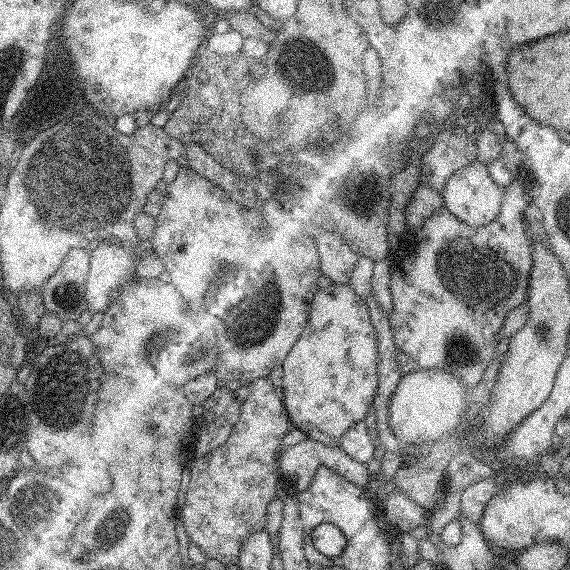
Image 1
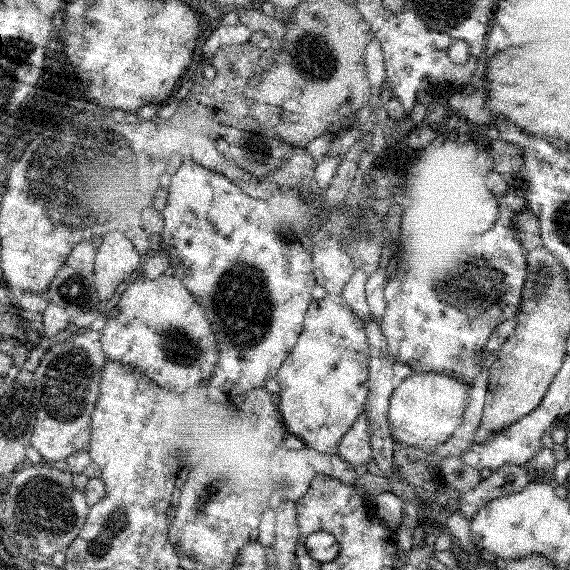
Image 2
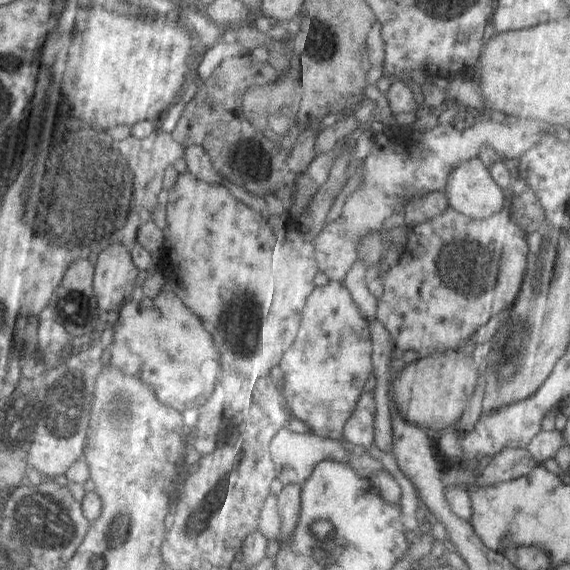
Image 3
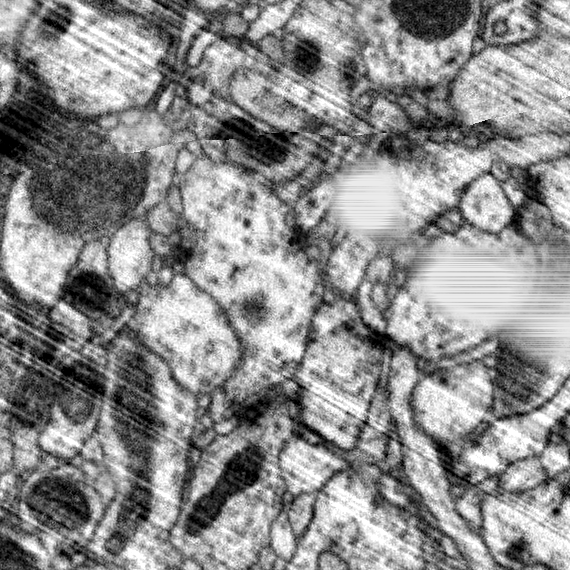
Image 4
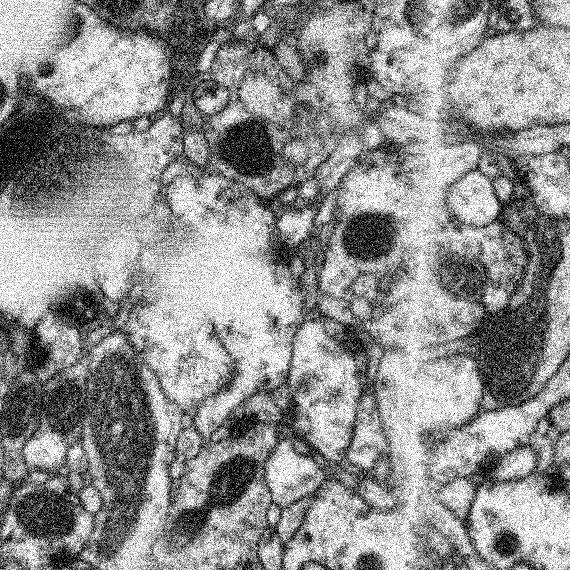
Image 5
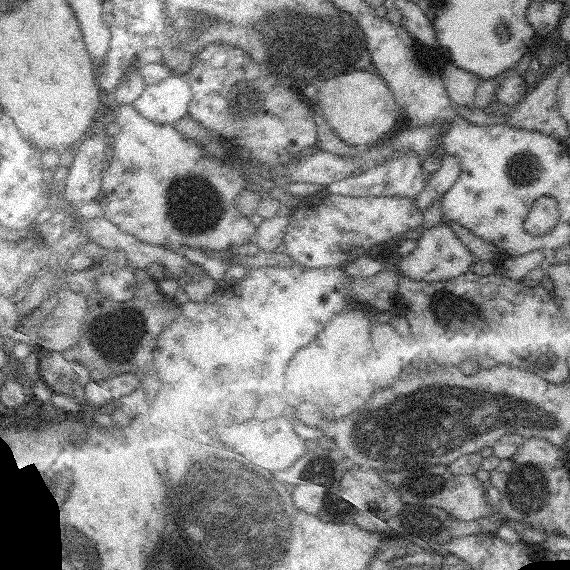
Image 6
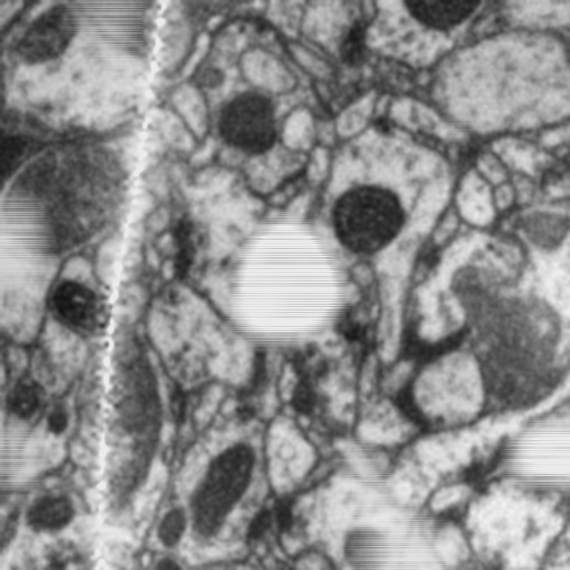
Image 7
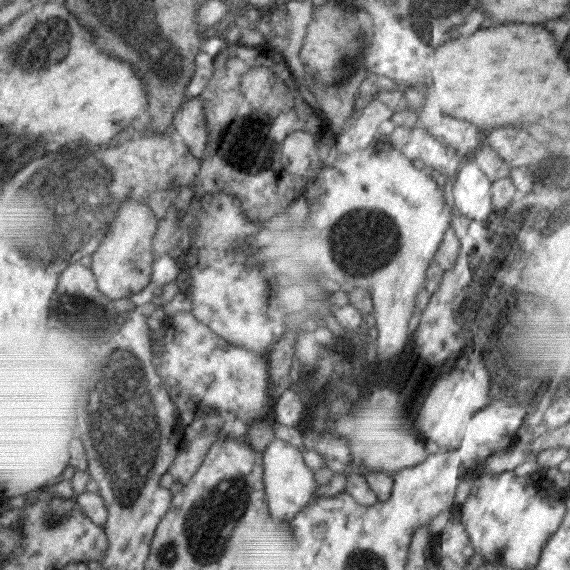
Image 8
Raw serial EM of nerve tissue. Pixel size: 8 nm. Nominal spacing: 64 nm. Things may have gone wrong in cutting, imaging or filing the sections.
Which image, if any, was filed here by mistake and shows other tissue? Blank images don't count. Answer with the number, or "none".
none

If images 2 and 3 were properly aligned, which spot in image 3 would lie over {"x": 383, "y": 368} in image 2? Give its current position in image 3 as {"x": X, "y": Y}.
{"x": 385, "y": 352}

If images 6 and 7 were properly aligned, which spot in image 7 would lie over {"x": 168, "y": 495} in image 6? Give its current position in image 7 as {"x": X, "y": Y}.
{"x": 97, "y": 130}

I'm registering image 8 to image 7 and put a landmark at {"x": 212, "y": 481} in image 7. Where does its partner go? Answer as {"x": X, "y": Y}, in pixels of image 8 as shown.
{"x": 212, "y": 504}

